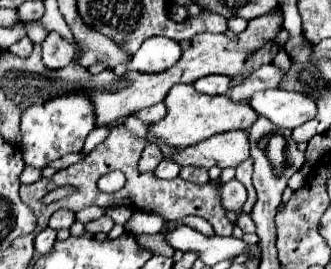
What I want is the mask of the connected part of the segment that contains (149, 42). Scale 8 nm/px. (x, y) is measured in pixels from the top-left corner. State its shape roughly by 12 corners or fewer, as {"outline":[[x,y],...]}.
{"outline":[[164,36],[144,40],[130,64],[113,71],[162,72],[174,66],[182,50]]}

